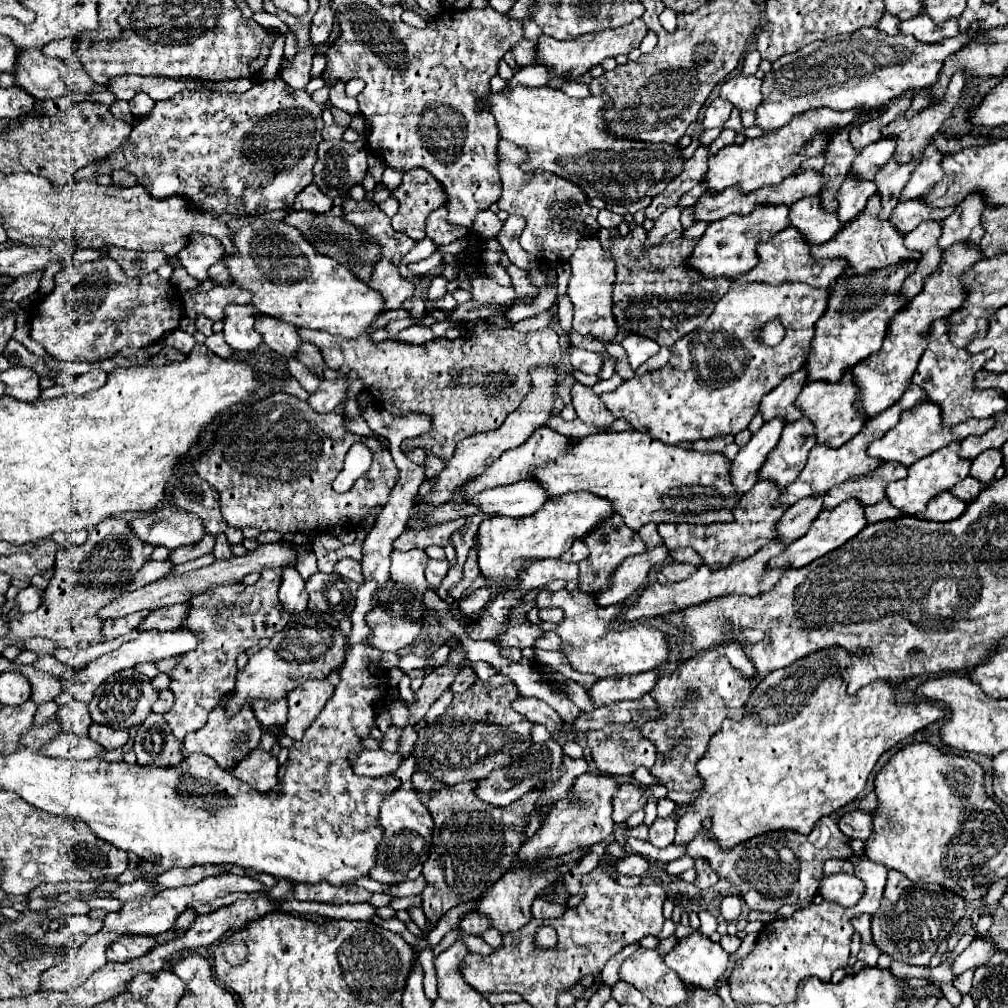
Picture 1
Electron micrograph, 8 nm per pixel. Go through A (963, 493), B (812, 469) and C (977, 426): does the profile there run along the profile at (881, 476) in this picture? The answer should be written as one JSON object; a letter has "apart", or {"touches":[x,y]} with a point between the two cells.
{"A":"apart","B":{"touches":[850,479]},"C":{"touches":[895,462]}}

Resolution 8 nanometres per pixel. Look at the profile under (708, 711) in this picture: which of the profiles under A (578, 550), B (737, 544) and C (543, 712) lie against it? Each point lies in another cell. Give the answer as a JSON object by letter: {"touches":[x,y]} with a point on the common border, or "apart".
{"A":"apart","B":"apart","C":"apart"}

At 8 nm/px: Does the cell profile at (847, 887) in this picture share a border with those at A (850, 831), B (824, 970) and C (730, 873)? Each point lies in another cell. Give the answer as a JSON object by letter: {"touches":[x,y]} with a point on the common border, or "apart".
{"A":"apart","B":{"touches":[857,901]},"C":{"touches":[819,884]}}

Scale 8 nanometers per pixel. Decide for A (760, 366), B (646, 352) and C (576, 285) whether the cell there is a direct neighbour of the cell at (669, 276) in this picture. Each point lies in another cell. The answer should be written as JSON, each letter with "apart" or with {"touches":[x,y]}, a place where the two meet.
{"A":{"touches":[704,322]},"B":{"touches":[647,337]},"C":{"touches":[615,276]}}

